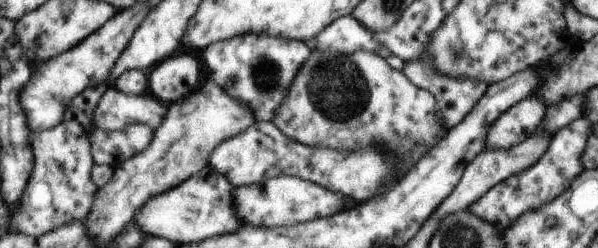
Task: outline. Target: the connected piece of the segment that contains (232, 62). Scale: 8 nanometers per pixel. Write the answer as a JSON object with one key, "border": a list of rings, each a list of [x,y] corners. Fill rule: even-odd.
{"border":[[[243,34],[213,43],[205,52],[205,64],[213,72],[213,80],[225,88],[230,97],[255,112],[256,122],[273,122],[280,104],[285,100],[297,73],[311,56],[308,42],[267,35]]]}

